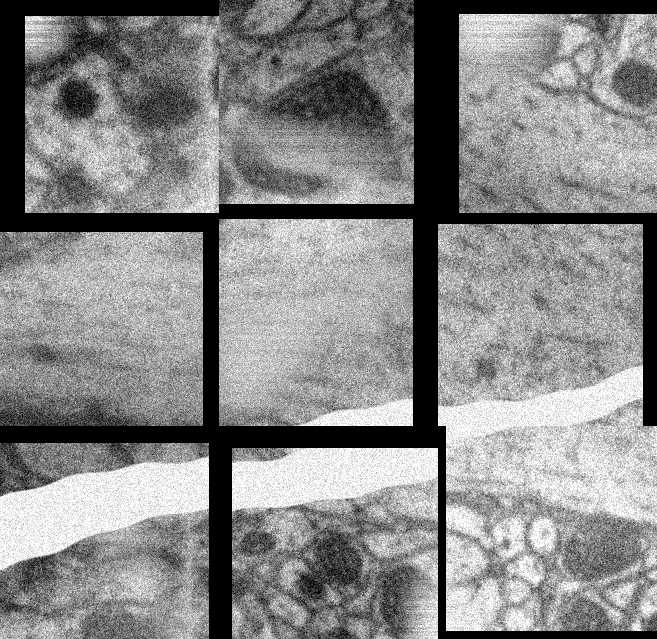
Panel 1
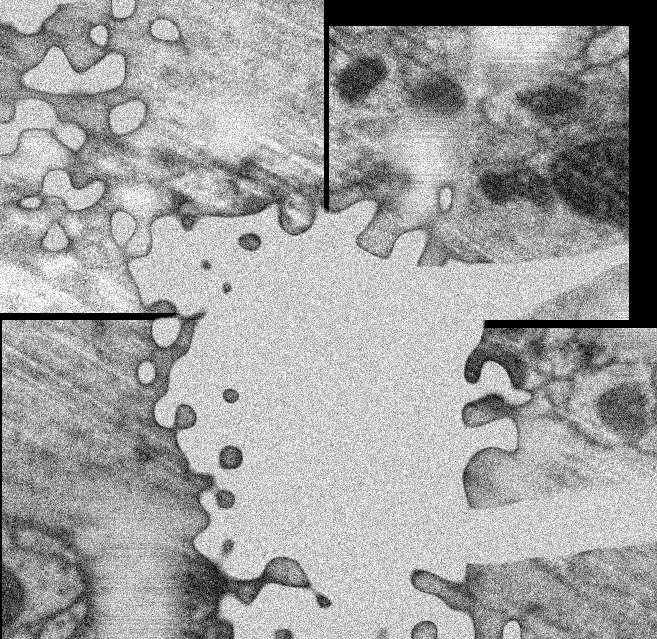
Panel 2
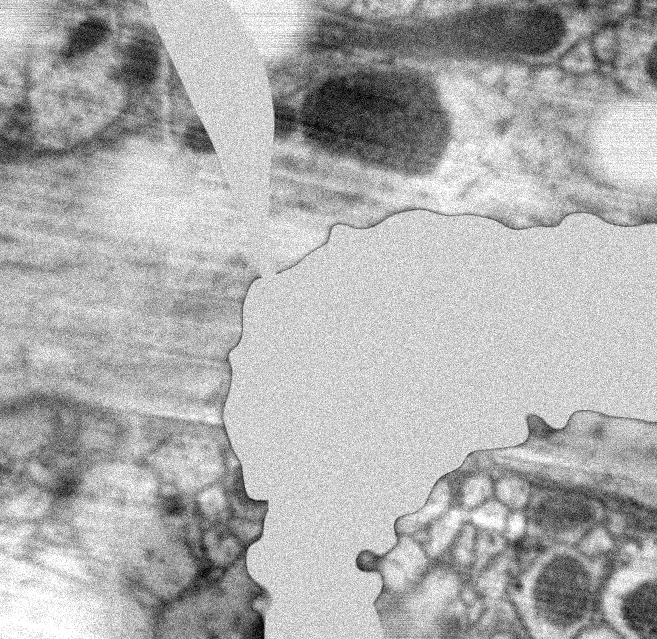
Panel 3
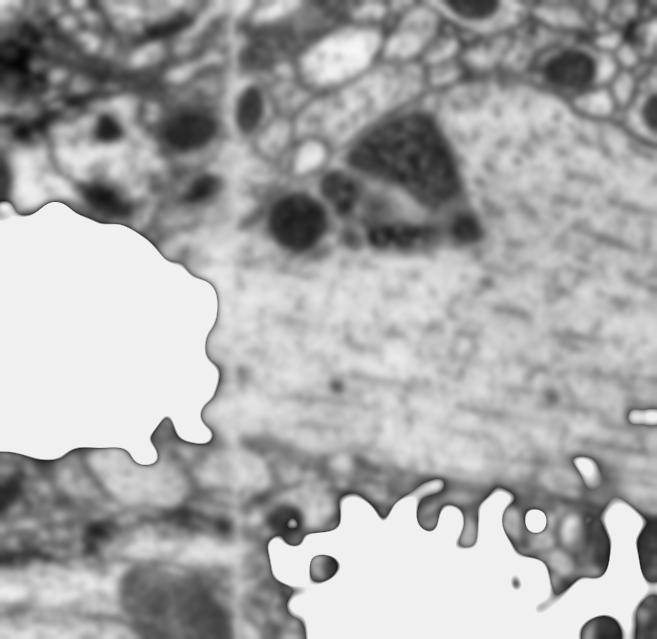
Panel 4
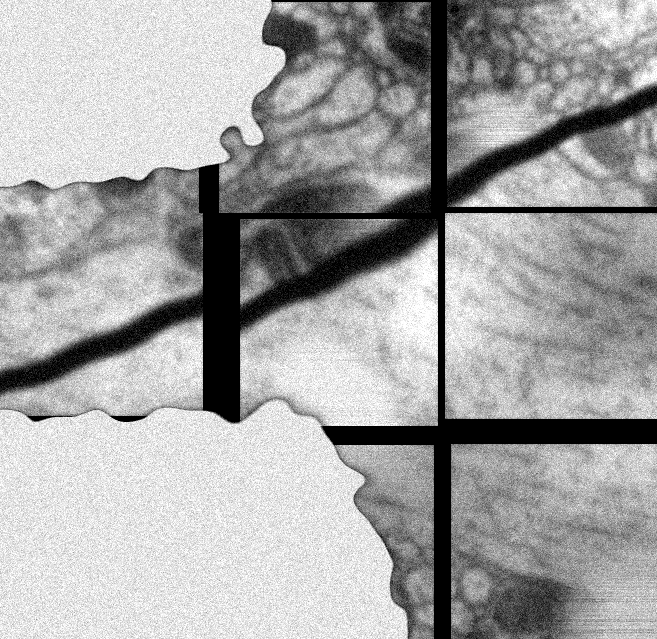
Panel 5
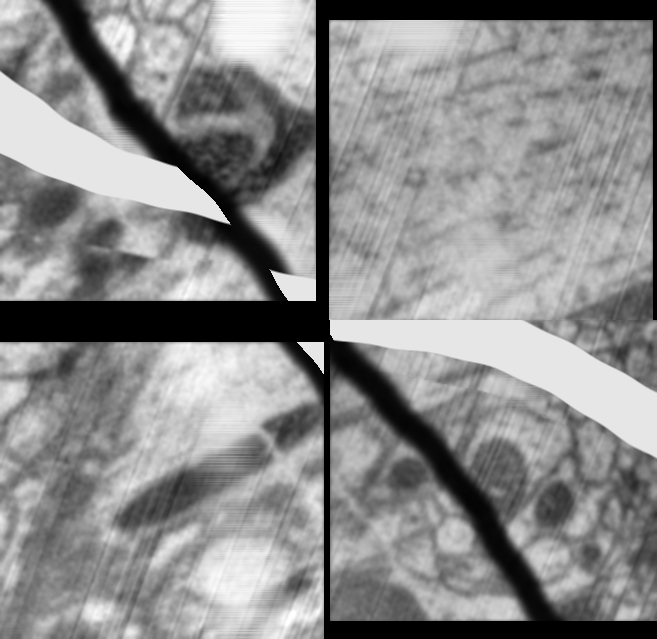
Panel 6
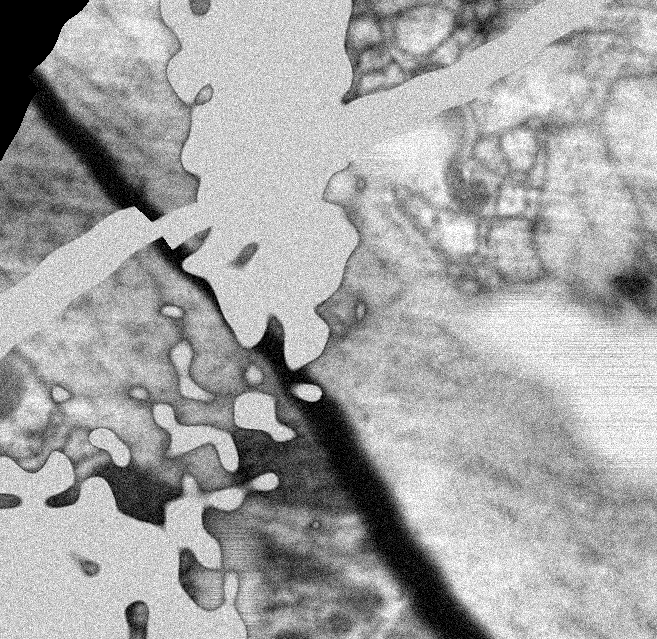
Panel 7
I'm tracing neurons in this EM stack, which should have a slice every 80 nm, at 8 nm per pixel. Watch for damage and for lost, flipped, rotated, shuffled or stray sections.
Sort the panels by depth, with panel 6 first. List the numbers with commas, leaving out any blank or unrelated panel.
6, 4, 1, 5, 2, 3, 7

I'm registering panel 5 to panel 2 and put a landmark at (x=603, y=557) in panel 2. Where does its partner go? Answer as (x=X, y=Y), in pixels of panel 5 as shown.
(x=584, y=226)

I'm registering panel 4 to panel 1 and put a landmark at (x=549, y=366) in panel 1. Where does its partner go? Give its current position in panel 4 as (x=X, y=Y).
(x=610, y=388)

